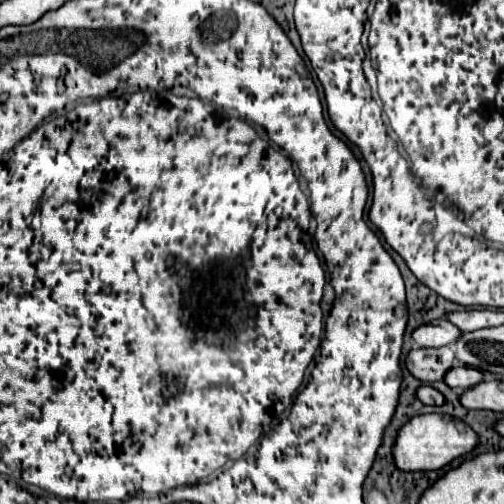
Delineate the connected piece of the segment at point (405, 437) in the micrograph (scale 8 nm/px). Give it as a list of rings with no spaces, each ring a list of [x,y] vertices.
[[[423,414],[423,416],[415,416],[399,430],[393,446],[393,454],[395,454],[397,468],[405,472],[439,470],[447,466],[451,460],[469,454],[477,446],[479,446],[479,436],[467,424],[463,422],[459,424],[459,420],[443,414]]]

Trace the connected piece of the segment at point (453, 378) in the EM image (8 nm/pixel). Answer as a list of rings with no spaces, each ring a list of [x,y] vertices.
[[[455,366],[445,374],[445,384],[453,390],[469,390],[475,384],[483,382],[483,372],[471,366]]]

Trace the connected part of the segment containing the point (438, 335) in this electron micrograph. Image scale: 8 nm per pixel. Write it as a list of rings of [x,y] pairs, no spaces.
[[[449,320],[429,322],[413,332],[413,340],[423,348],[441,348],[453,344],[461,336],[461,330],[453,326]]]

